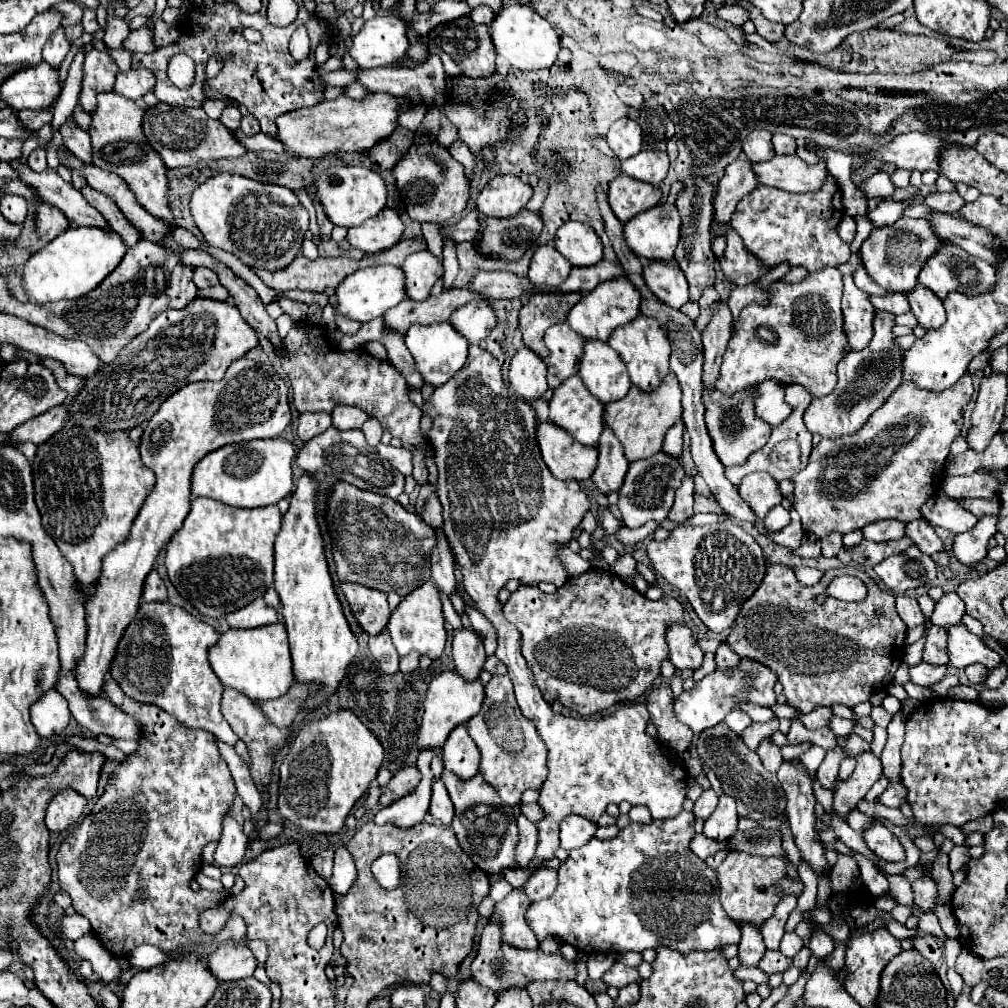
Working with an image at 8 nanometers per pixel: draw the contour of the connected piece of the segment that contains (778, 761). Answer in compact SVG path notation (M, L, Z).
M770 737L760 743L760 747L756 749L756 753L760 755L760 759L762 759L762 763L764 763L764 767L768 771L776 773L780 769L780 765L782 765L782 753L780 753L780 747Z

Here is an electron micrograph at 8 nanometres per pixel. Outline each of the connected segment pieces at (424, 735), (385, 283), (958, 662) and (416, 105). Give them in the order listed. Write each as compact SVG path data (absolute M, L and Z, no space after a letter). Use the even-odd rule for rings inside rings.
M444 671L444 673L436 675L430 681L430 687L426 691L422 727L420 727L420 733L418 733L420 747L424 747L424 749L442 747L454 727L468 723L468 719L474 717L480 711L482 701L484 701L484 685L482 685L480 679L466 681L456 671Z
M378 265L368 269L358 269L356 273L348 275L338 287L336 287L336 311L352 321L368 323L376 319L378 315L384 315L390 307L396 307L402 299L406 299L404 291L404 275L402 269L390 267L390 265Z
M964 625L946 627L946 631L948 631L948 649L952 667L964 669L972 663L982 663L988 671L992 671L1002 663L1000 655L992 651L980 637L970 633Z
M347 36L344 38L346 45L346 52L342 61L342 69L346 71L352 71L358 75L358 81L362 83L364 89L368 91L386 91L386 93L392 93L396 97L406 97L410 99L410 111L402 113L398 123L400 127L408 127L410 131L416 131L428 111L430 105L434 103L440 103L444 105L448 99L446 99L446 73L442 69L442 61L436 57L436 55L430 55L430 59L422 65L422 67L416 67L416 69L406 69L406 67L394 67L394 65L386 65L386 67L376 67L376 69L362 69L358 67L352 59L350 59L349 50L352 46L353 37Z

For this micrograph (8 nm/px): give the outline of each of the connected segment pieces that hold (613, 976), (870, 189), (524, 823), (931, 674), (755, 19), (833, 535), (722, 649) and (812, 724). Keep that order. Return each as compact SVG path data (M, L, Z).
M614 963L614 967L608 973L604 973L602 981L606 985L614 985L616 989L622 989L630 983L640 983L640 973L638 973L638 969L628 967L624 963Z
M878 171L876 175L872 175L868 179L868 183L862 187L862 191L866 193L866 197L884 197L884 199L890 199L890 195L894 193L894 185L890 181L890 175L888 173L882 173Z
M520 815L518 817L518 833L520 833L520 841L516 847L516 865L518 865L518 869L528 869L530 859L534 857L536 843L538 843L536 827L524 815Z
M920 663L916 667L910 667L910 679L916 685L932 685L938 683L946 675L946 667L930 667L928 663Z
M742 1L742 7L746 7L746 11L750 13L750 21L756 25L756 33L760 35L760 37L764 37L766 41L770 41L770 43L774 43L774 41L780 41L782 37L784 37L784 25L782 23L772 23L772 21L768 21L762 13L760 13L760 9L756 9L752 3L748 3L748 1Z
M833 531L822 538L821 555L826 558L835 557L843 547L842 538L843 536L837 531Z
M726 641L720 643L720 647L716 651L716 665L718 665L718 669L724 669L724 663L738 663L738 661L740 661L740 657L730 649L730 645Z
M814 707L810 713L800 715L800 721L804 723L806 729L820 729L820 727L828 727L830 717L832 717L830 707Z

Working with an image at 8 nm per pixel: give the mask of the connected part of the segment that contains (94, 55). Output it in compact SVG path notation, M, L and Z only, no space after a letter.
M92 49L86 53L82 91L78 95L78 103L82 105L82 109L86 113L94 111L98 93L114 89L114 79L116 79L118 71L120 71L118 65L106 51Z

